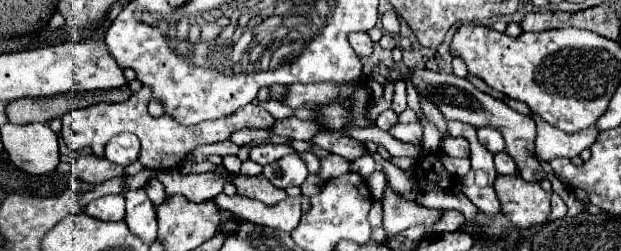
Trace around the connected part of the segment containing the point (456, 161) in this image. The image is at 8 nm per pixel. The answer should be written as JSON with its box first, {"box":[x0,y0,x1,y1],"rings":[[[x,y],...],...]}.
{"box":[443,154,471,176],"rings":[[[443,154],[443,164],[445,164],[445,168],[451,172],[451,174],[455,174],[455,176],[465,176],[467,172],[469,172],[469,168],[471,168],[471,164],[469,164],[469,160],[467,158],[447,158],[445,154]]]}

